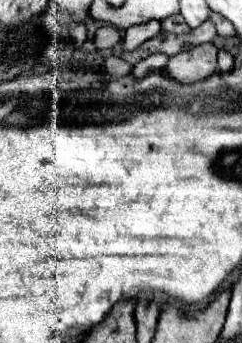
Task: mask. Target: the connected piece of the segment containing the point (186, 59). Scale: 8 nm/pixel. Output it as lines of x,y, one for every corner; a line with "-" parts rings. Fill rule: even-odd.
202,43
194,45
188,51
180,51
178,55
170,57
164,71
182,83
194,83
200,79
206,79
216,71
216,45
214,43

